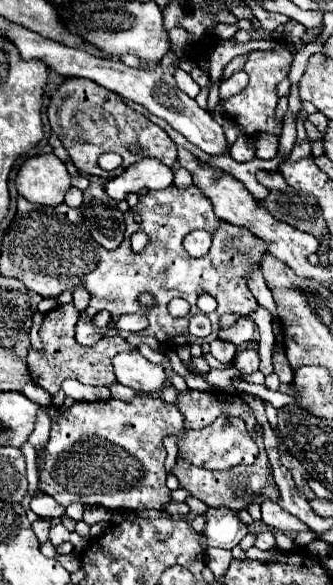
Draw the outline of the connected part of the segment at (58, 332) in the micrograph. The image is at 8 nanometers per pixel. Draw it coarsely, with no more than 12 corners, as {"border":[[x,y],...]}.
{"border":[[73,301],[45,313],[43,351],[29,349],[33,383],[51,395],[65,379],[113,385],[113,357],[135,351],[113,331],[75,341]]}

